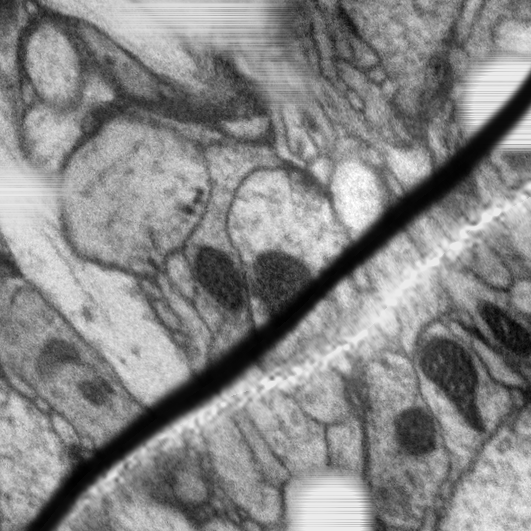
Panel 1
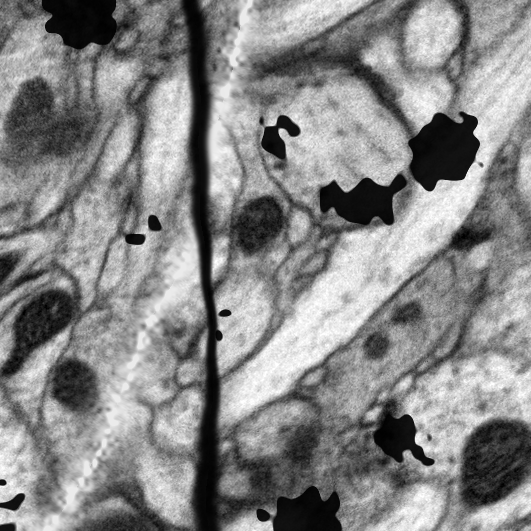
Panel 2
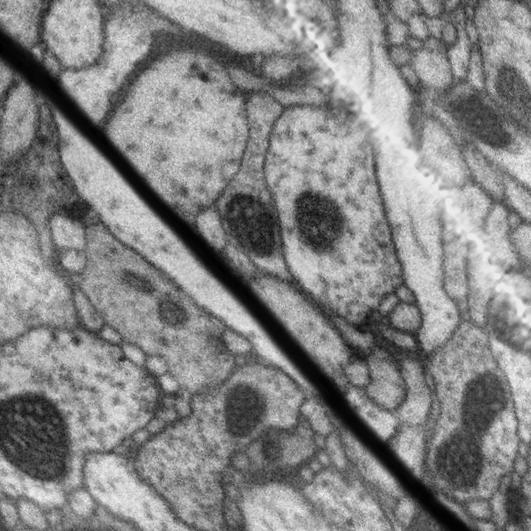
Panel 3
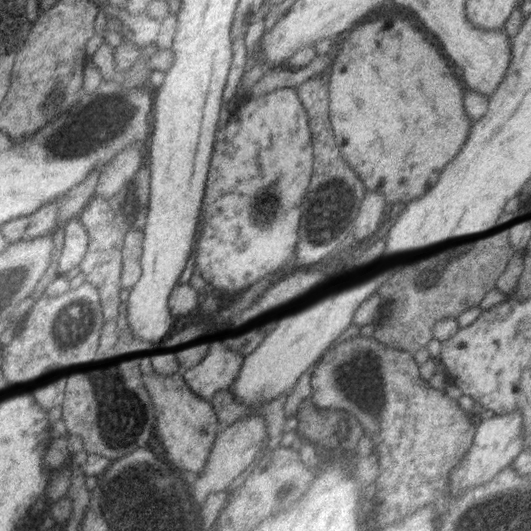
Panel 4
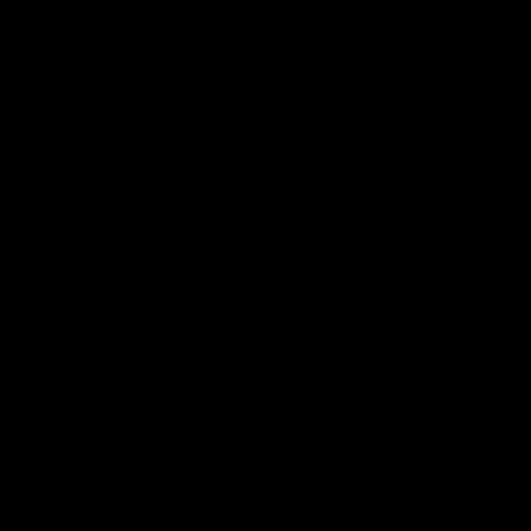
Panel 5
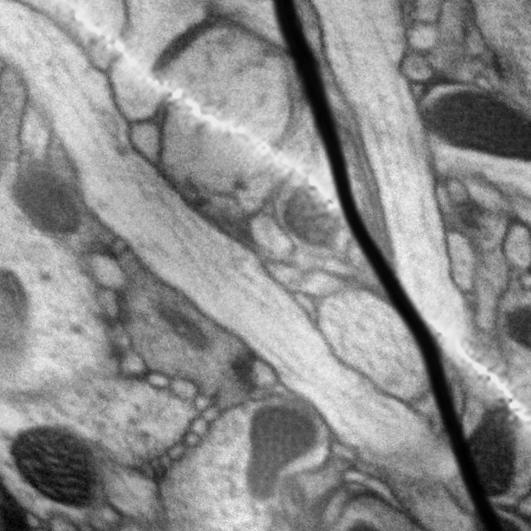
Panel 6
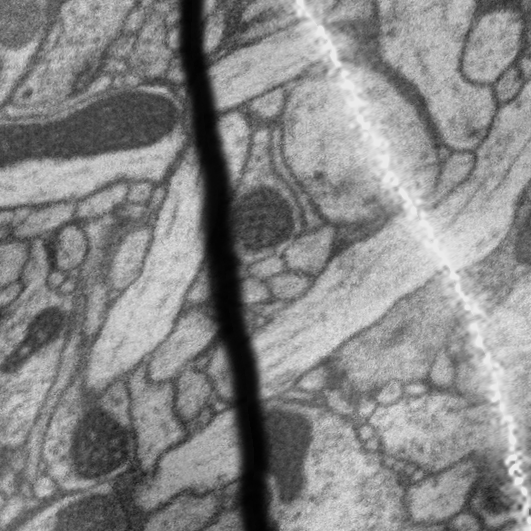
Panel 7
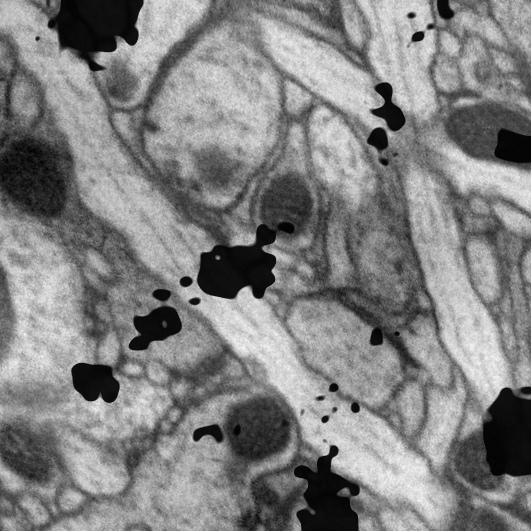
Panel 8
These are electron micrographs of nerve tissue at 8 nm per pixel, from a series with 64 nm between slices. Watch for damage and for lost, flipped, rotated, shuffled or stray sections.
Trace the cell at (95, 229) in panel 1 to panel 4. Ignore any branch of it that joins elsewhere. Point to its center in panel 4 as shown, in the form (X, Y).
(396, 109)

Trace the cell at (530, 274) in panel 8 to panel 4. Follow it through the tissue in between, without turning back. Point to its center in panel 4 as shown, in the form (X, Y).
(76, 244)

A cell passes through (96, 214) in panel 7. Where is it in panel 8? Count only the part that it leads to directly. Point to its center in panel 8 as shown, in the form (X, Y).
(517, 224)

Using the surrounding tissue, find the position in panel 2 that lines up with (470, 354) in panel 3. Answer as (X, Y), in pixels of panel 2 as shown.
(88, 343)

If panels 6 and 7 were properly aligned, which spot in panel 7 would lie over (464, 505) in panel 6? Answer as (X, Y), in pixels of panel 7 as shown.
(162, 503)

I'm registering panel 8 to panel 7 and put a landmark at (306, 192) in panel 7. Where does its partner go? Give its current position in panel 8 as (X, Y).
(249, 181)

